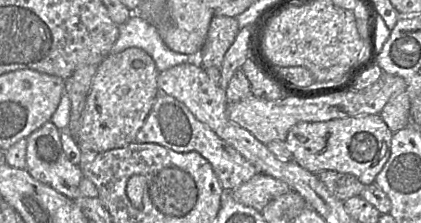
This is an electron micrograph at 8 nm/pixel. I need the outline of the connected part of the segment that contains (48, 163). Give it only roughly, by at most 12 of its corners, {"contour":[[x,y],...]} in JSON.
{"contour":[[49,120],[27,136],[26,169],[75,200],[81,167]]}

